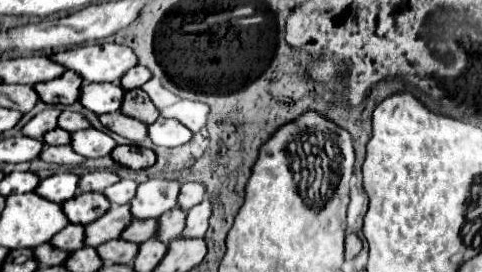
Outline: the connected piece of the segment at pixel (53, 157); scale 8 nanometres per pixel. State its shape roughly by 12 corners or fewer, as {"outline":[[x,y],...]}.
{"outline":[[44,145],[40,159],[58,165],[86,161],[70,145]]}

